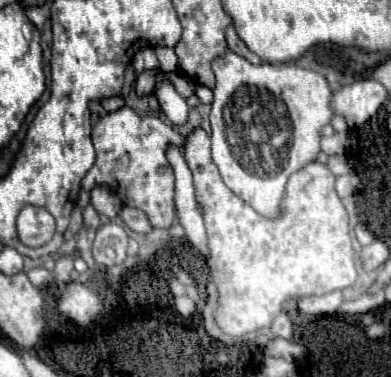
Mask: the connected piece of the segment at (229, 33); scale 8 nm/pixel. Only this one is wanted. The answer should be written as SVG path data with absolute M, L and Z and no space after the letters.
M228 25L228 29L226 29L226 43L228 43L228 49L230 49L230 51L238 53L240 57L246 57L250 63L254 63L254 65L262 63L262 59L260 59L256 53L252 53L252 51L244 45L244 41L236 35L234 25Z

